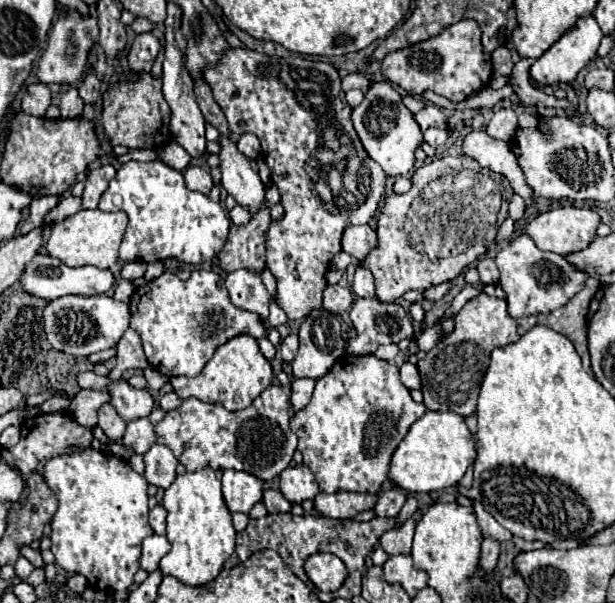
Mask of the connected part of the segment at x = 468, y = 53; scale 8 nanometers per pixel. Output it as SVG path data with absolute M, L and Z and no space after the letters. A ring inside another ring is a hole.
M460 20L444 28L438 36L432 36L424 42L390 52L382 60L380 72L386 80L400 86L412 96L420 96L426 90L432 90L452 102L462 102L472 92L486 88L492 78L490 54L482 52L480 34L482 32L474 20Z

